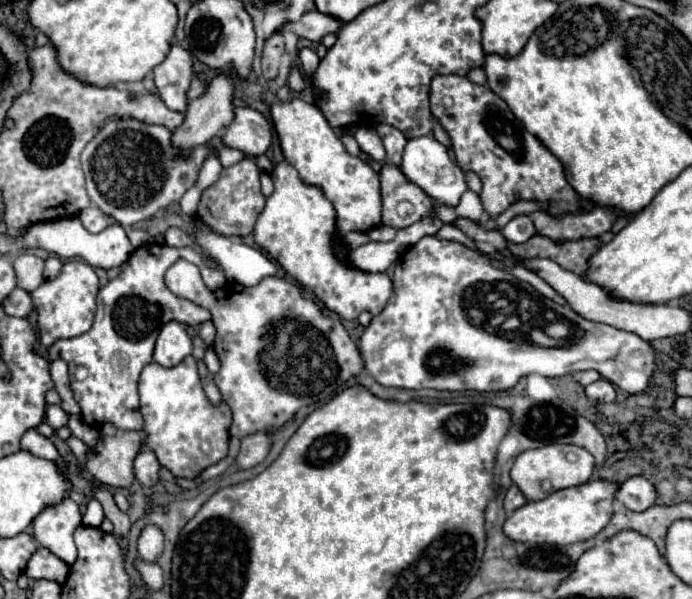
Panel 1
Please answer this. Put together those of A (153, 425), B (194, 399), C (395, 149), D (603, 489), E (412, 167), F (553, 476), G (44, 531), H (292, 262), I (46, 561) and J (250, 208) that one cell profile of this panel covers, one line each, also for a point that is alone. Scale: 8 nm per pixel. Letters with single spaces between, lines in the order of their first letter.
A B
C
D
E
F
G
H
I
J

